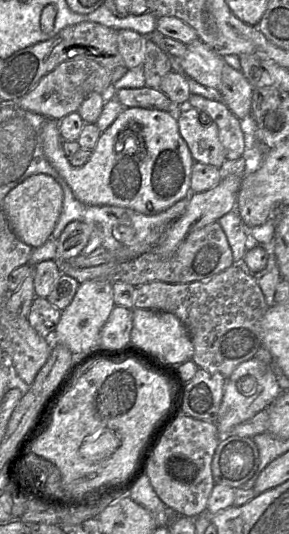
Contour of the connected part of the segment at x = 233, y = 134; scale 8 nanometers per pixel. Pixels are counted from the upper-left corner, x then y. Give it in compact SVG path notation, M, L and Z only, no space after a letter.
M191 94L187 106L205 112L217 124L219 140L224 147L227 162L243 157L246 122L238 119L222 100L210 100Z

